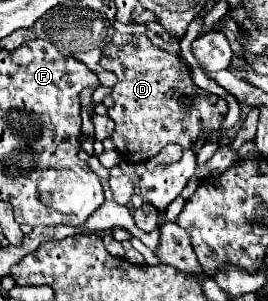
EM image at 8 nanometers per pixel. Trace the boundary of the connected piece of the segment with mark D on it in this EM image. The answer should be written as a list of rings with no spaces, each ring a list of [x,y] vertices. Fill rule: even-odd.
[[[114,32],[112,44],[116,48],[116,58],[102,56],[100,62],[118,74],[118,84],[112,92],[114,106],[108,108],[108,116],[116,124],[112,142],[116,144],[120,156],[126,158],[124,162],[146,162],[172,142],[180,144],[182,148],[190,148],[190,144],[198,142],[200,130],[210,130],[212,134],[220,130],[228,112],[228,104],[224,98],[200,90],[194,84],[192,72],[184,58],[156,48],[146,34]],[[126,42],[136,44],[136,54],[126,54],[122,50]],[[182,96],[190,96],[190,108],[182,108]]]

